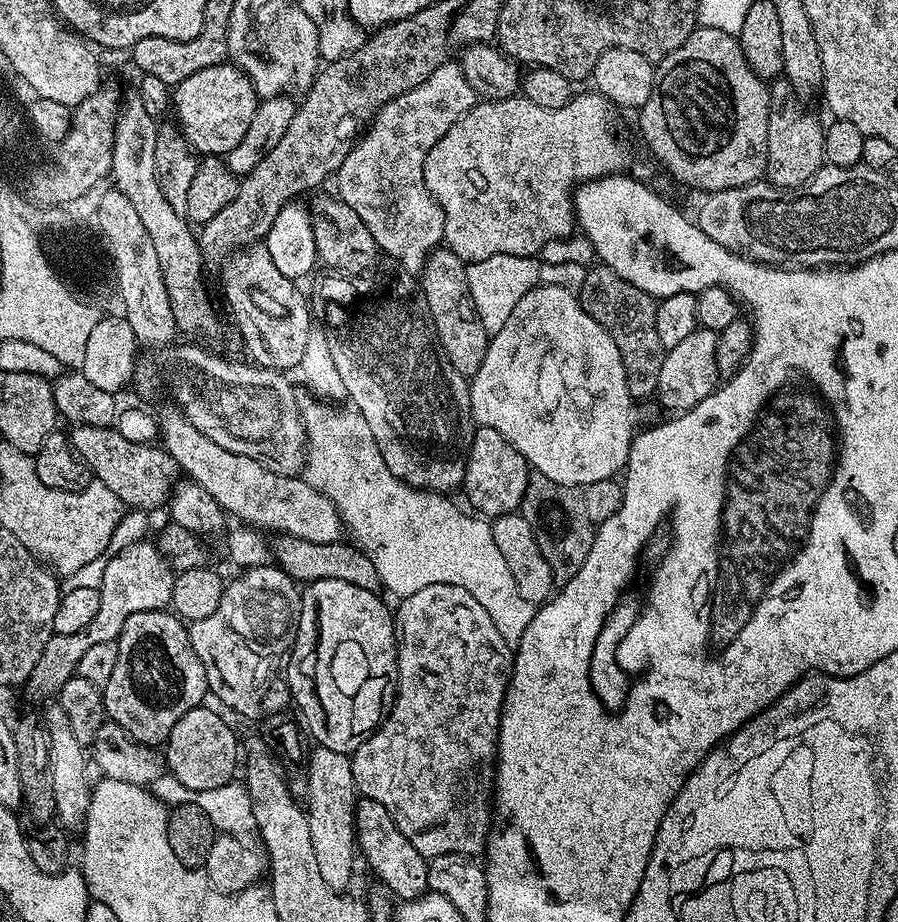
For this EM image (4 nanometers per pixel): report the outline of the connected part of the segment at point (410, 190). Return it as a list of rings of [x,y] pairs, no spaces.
[[[449,62],[438,66],[438,70],[434,70],[426,82],[414,86],[414,90],[406,90],[406,94],[398,94],[398,98],[382,106],[382,110],[373,116],[372,123],[352,145],[350,154],[346,154],[346,162],[342,162],[335,174],[335,191],[340,199],[346,202],[346,206],[350,206],[350,210],[358,213],[362,222],[366,222],[366,230],[370,230],[377,249],[396,260],[392,262],[405,272],[423,272],[424,257],[433,248],[441,247],[444,238],[444,215],[430,194],[424,177],[426,154],[430,154],[434,142],[438,142],[438,138],[442,138],[442,134],[446,134],[446,130],[450,130],[450,126],[462,119],[464,113],[469,112],[477,102],[478,93],[467,81],[459,63]]]

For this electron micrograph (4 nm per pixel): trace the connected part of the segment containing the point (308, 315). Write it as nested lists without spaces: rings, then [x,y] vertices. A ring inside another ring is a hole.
[[[267,243],[250,244],[247,248],[232,253],[222,265],[220,280],[224,283],[224,296],[228,299],[228,308],[236,319],[236,328],[244,339],[244,348],[249,352],[251,363],[261,368],[275,368],[277,370],[299,369],[302,354],[306,347],[306,340],[310,338],[310,328],[314,324],[314,317],[309,301],[300,293],[300,284],[286,278],[280,273],[278,266],[274,266],[270,258]]]

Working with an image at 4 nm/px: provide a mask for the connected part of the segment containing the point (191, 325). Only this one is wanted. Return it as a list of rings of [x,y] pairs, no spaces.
[[[125,95],[116,118],[110,180],[119,192],[130,198],[138,218],[142,218],[142,226],[146,226],[146,234],[150,234],[150,242],[154,242],[154,250],[158,250],[158,262],[162,266],[162,278],[166,282],[166,294],[170,298],[170,310],[174,310],[177,329],[183,335],[185,332],[188,338],[216,336],[220,332],[220,320],[204,285],[206,265],[200,253],[200,241],[189,221],[170,206],[160,185],[156,169],[157,131],[157,121],[146,114],[140,95]]]

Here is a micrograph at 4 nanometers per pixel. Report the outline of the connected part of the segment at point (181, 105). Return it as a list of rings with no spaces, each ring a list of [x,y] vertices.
[[[231,62],[218,66],[206,66],[206,70],[197,70],[174,88],[174,112],[180,119],[179,131],[189,148],[201,157],[227,157],[250,127],[250,118],[254,118],[258,97],[248,75]]]

